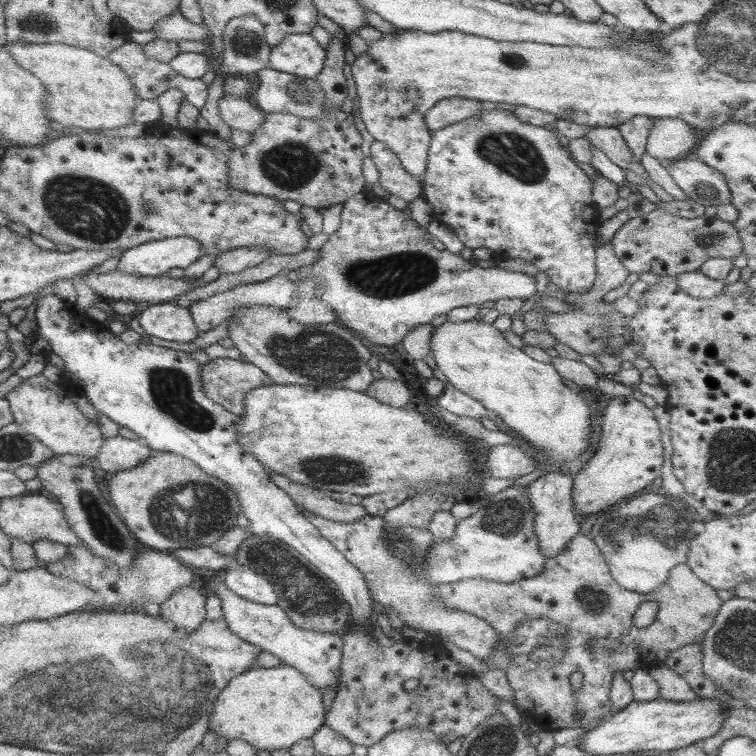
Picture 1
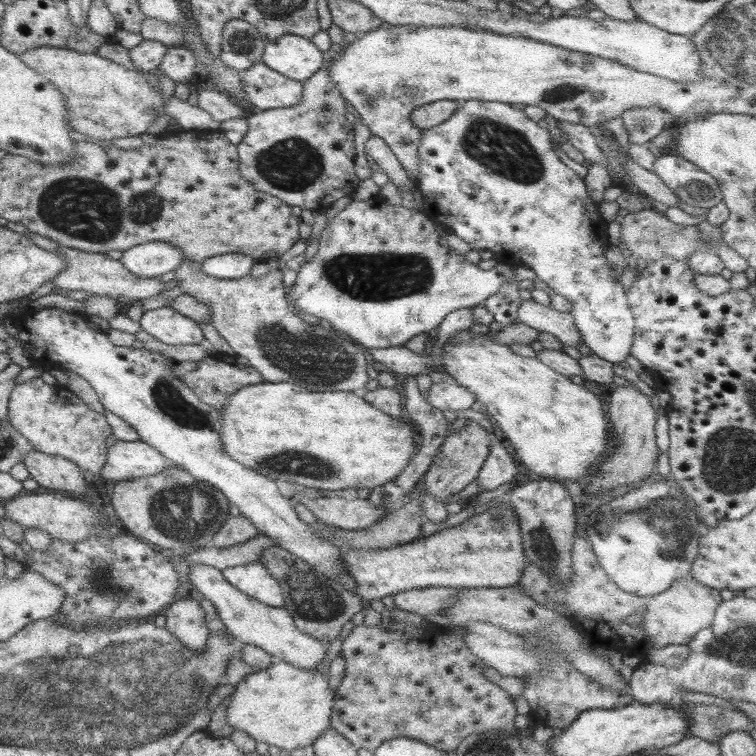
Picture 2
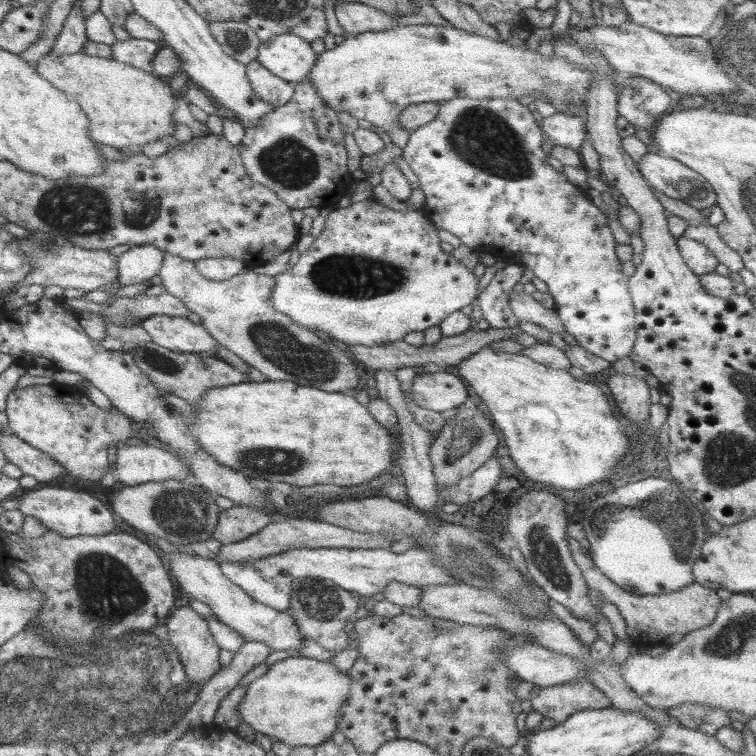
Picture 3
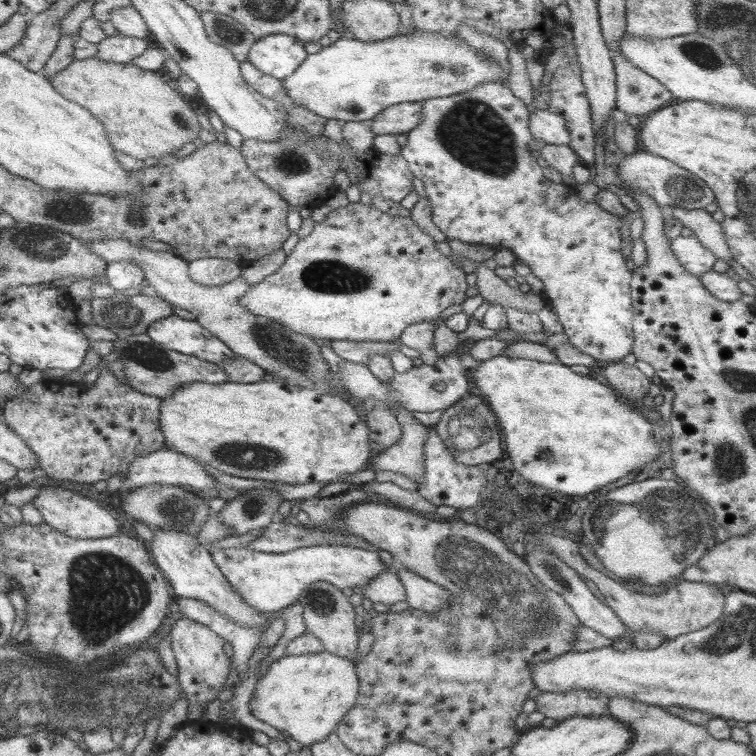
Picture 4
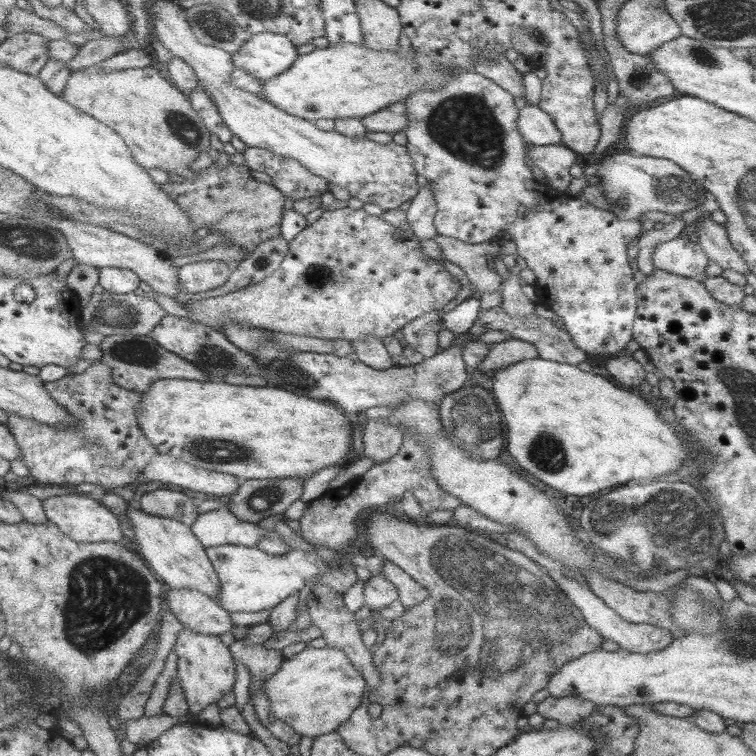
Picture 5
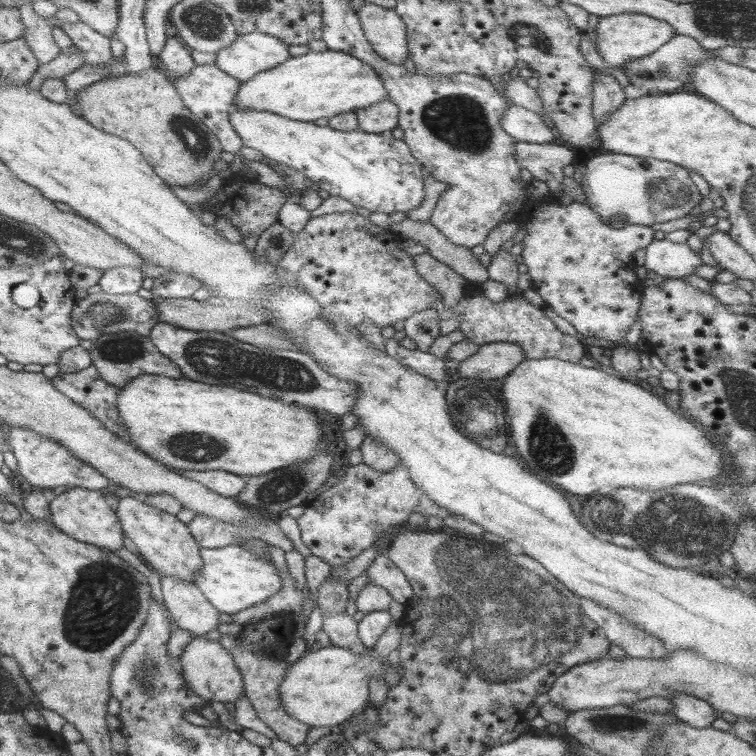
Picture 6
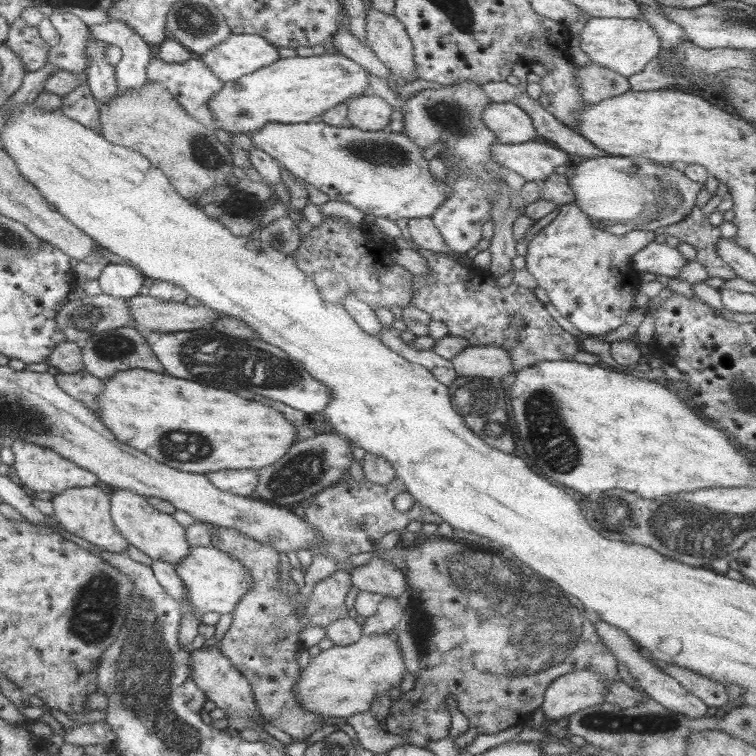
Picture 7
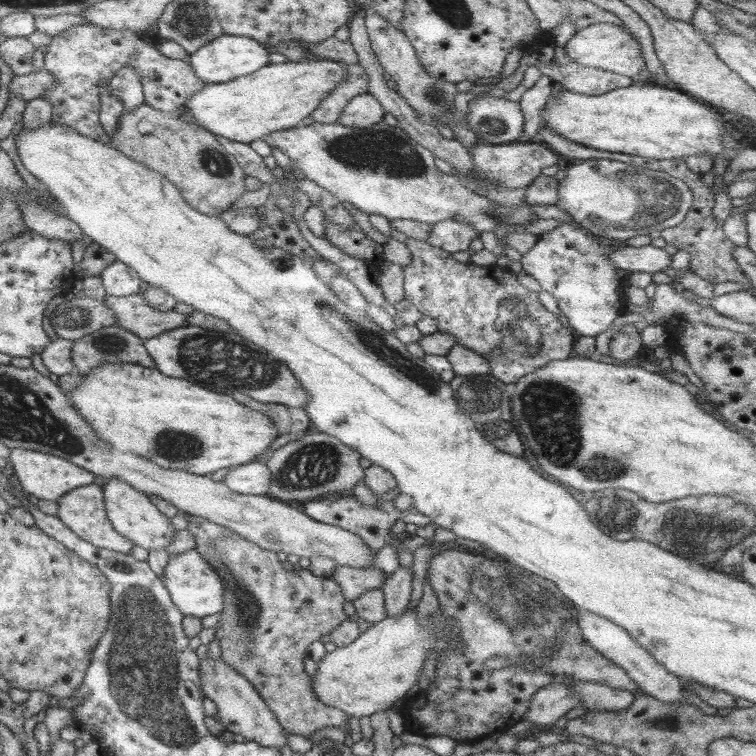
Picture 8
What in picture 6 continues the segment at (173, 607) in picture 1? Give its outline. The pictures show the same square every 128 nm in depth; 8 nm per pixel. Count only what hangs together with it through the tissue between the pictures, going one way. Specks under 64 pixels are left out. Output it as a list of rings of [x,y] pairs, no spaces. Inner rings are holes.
[[[194,637],[179,657],[187,685],[207,704],[211,702],[235,702],[244,695],[242,674],[233,656],[219,642],[206,637]]]

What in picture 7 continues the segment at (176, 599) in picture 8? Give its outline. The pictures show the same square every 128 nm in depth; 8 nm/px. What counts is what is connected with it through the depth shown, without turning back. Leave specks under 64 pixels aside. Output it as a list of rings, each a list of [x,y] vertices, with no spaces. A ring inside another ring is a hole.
[[[214,545],[196,546],[190,549],[188,556],[175,567],[187,590],[187,599],[194,612],[218,612],[230,614],[240,599],[253,586],[253,578],[245,566],[234,557],[217,549]]]

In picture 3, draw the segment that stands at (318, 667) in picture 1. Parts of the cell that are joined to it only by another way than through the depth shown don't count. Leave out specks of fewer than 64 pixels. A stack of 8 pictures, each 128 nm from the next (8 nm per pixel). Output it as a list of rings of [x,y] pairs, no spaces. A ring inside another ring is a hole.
[[[170,553],[168,570],[175,577],[174,582],[192,599],[208,603],[215,618],[226,623],[232,630],[239,632],[246,643],[264,644],[271,650],[295,652],[302,646],[299,628],[293,618],[285,611],[274,610],[260,604],[234,584],[222,571],[219,563],[212,558],[200,557],[194,553]]]

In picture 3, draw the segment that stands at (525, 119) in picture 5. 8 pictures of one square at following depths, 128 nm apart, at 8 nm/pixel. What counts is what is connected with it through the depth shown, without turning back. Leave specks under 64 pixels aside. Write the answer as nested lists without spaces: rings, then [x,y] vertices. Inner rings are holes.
[[[557,112],[550,117],[544,117],[538,126],[556,145],[575,151],[581,149],[584,139],[587,138],[585,121],[581,116],[566,116]]]

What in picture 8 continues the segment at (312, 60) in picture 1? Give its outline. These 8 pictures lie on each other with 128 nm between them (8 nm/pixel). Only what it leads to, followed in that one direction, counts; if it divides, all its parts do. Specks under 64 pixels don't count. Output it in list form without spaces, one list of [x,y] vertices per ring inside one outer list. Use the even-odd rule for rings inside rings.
[[[223,34],[212,40],[188,58],[188,64],[194,72],[206,83],[228,82],[239,76],[252,74],[268,64],[267,46],[257,40],[245,36]]]

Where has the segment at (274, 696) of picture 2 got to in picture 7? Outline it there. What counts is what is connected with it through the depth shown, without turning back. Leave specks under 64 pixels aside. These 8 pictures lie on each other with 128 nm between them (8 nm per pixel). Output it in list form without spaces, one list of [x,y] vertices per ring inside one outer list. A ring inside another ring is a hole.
[[[377,632],[377,634],[362,635],[362,638],[350,646],[336,646],[321,651],[312,657],[305,668],[301,668],[300,680],[293,688],[295,698],[304,709],[322,716],[345,718],[353,714],[368,711],[372,699],[378,693],[388,692],[392,687],[398,687],[407,668],[402,659],[402,651],[399,642],[388,637],[389,632]]]

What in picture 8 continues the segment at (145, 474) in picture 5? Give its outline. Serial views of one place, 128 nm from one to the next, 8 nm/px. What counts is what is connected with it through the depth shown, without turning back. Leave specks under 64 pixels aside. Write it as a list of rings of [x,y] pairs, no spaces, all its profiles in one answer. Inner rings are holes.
[[[253,461],[232,467],[223,483],[232,492],[250,495],[266,495],[270,486],[270,471],[263,461]]]

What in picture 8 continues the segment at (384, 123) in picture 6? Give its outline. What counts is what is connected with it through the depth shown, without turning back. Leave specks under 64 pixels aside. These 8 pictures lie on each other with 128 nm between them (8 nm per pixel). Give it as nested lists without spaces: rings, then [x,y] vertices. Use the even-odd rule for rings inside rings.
[[[370,93],[359,94],[348,101],[342,110],[339,123],[344,126],[368,128],[383,121],[383,106]]]

